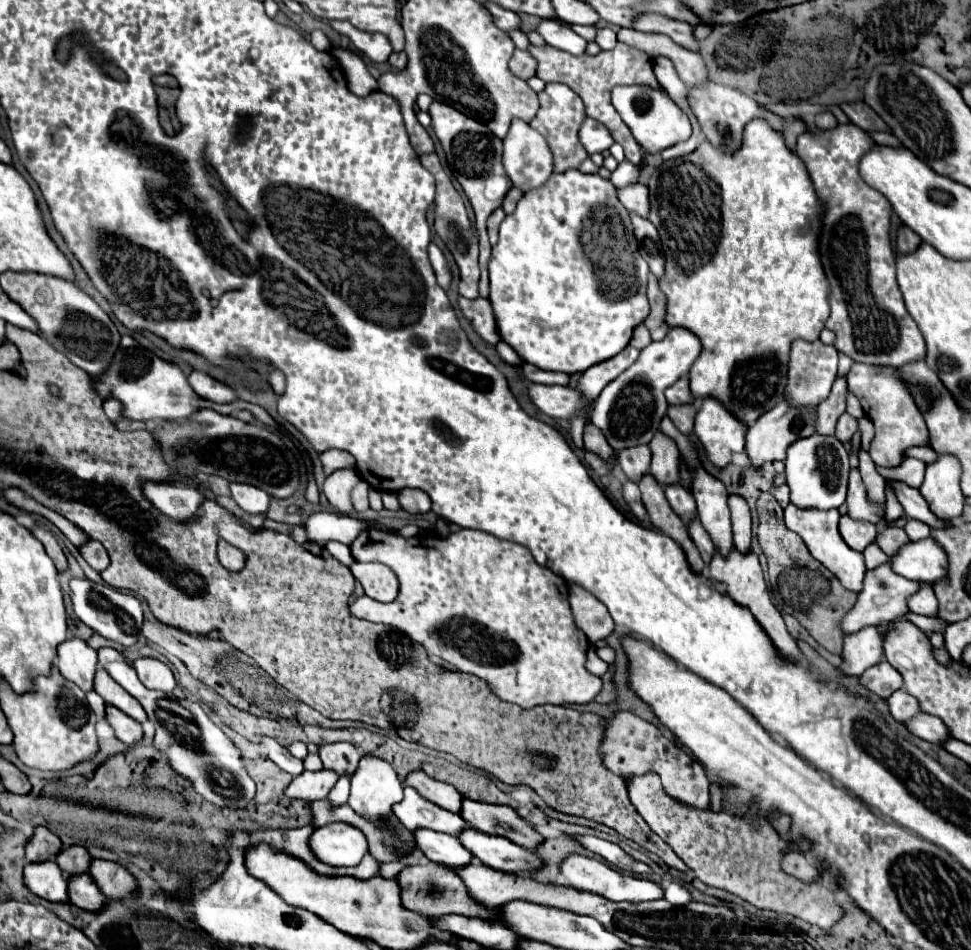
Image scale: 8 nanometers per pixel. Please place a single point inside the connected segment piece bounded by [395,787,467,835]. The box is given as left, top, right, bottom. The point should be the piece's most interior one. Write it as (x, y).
(414, 812)

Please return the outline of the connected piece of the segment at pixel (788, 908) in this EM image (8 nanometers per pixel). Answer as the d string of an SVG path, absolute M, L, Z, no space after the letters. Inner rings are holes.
M653 773L629 777L625 783L637 813L703 883L725 889L759 909L787 913L823 929L829 929L839 921L839 917L843 917L843 909L835 903L833 891L823 887L821 879L807 885L781 871L783 841L767 821L759 819L753 827L749 821L735 819L725 811L713 813L707 809L707 813L703 813L701 809L691 809L679 801L671 801L671 797L663 793L659 777Z

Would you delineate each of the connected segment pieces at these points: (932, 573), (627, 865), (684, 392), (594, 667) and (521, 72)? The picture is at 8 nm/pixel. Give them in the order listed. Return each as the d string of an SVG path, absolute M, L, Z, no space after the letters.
M931 537L903 545L891 557L891 569L911 581L933 583L943 577L947 569L947 555Z
M569 835L569 837L575 839L577 843L581 843L587 851L591 851L591 853L599 855L601 859L605 859L607 863L615 865L617 869L637 873L637 875L645 875L651 871L645 863L635 861L631 855L627 855L619 845L615 845L611 841L605 841L605 839L593 837L593 835Z
M681 377L677 383L665 389L665 397L669 405L683 405L683 403L693 403L693 395L689 389L689 377Z
M591 649L591 651L587 653L587 663L585 663L585 667L587 667L587 671L589 671L589 673L593 673L593 675L601 677L601 675L607 671L607 667L609 667L609 665L597 657L595 649Z
M515 49L511 61L509 61L509 69L515 77L527 81L529 77L535 75L535 61L531 61L531 55L527 51L519 51Z

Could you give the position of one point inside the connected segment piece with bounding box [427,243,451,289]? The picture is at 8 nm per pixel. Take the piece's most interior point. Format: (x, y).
(438, 262)

